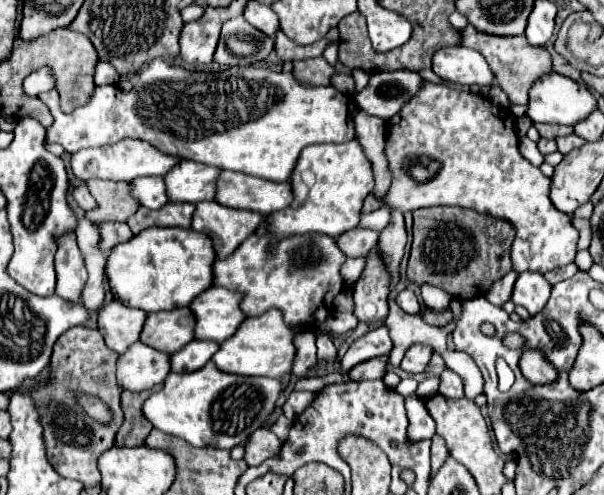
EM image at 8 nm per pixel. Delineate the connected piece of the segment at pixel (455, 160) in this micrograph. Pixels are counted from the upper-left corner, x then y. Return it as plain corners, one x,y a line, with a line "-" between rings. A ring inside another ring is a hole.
426,83
424,89
410,99
410,103
390,119
390,139
386,143
386,157
392,171
392,185
386,195
386,205
392,207
392,221
380,233
380,241
376,245
378,255
384,257
386,271
390,271
390,293
400,281
400,259
404,255
407,243
407,231
404,220
406,211
414,211
420,207
436,207
436,205
456,205
466,209
476,209
478,213
486,213
492,217
500,217
510,221
516,227
516,239
512,245
512,263
518,273
522,271
538,271
546,273
556,267
568,265
576,255
578,231
572,225
570,217
558,211
550,201
550,179
542,175
542,171
530,165
518,151
518,137
514,133
514,115
510,109
498,109
484,95
474,95
466,91
454,91
448,87
440,87
436,83
-
428,161
438,161
440,169
428,181
416,181
410,175
410,167
428,165

